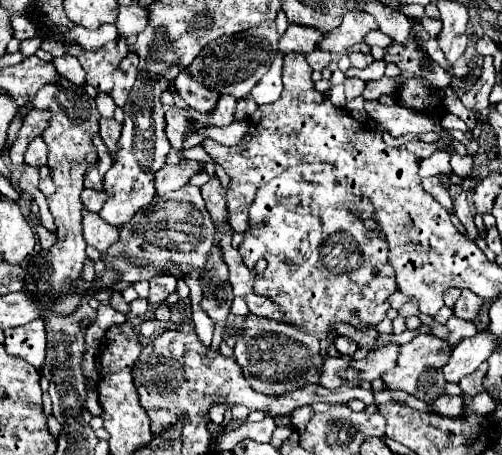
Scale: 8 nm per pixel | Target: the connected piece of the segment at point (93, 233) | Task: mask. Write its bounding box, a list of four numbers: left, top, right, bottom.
[83,208,117,252]

